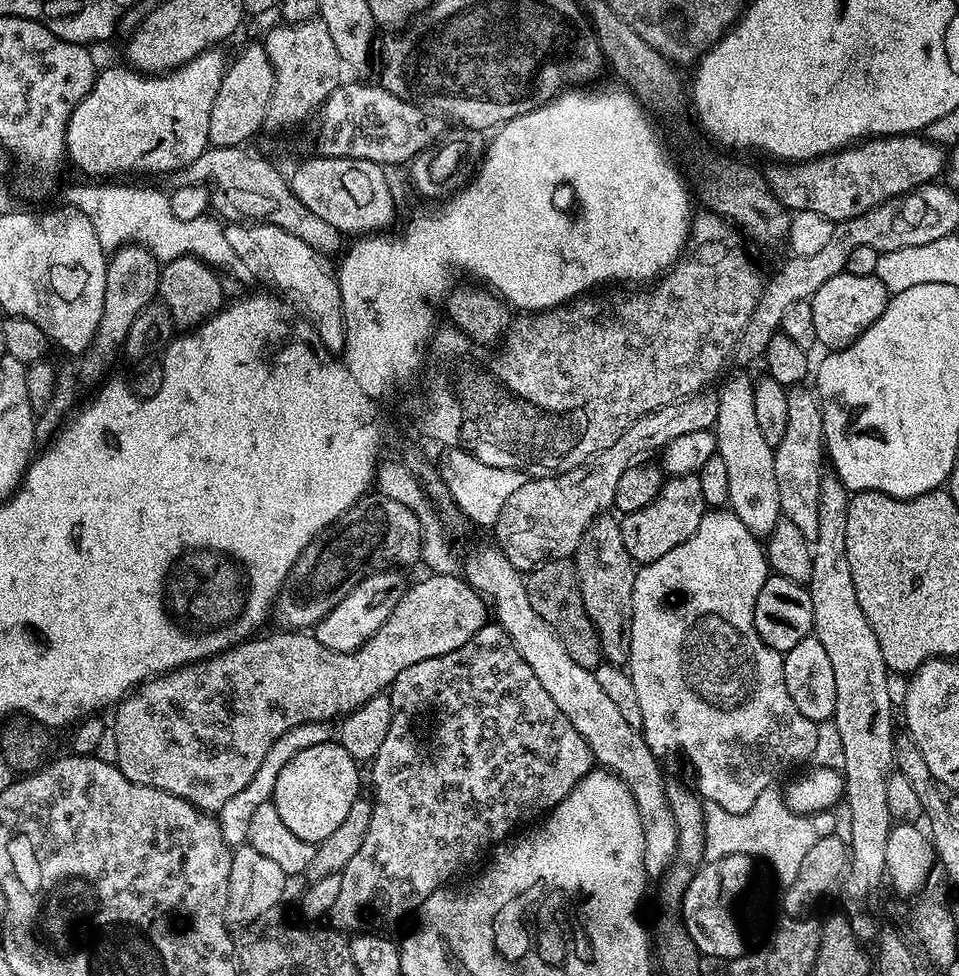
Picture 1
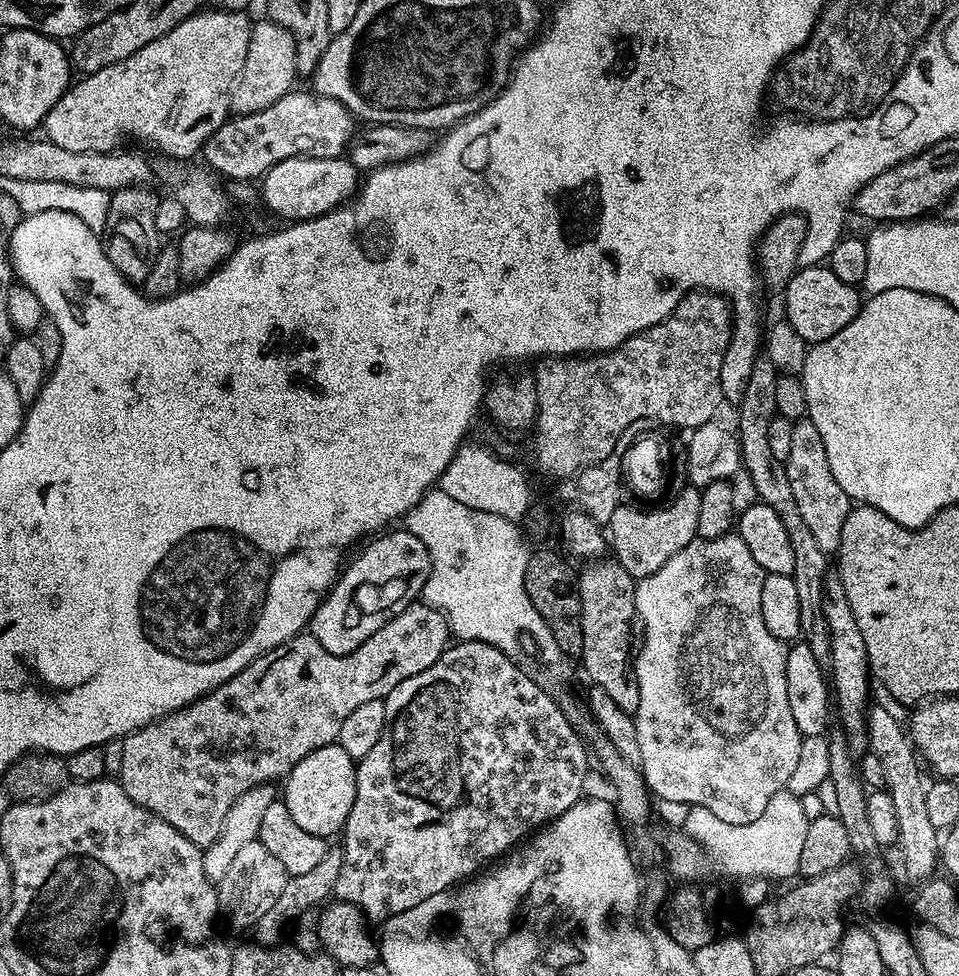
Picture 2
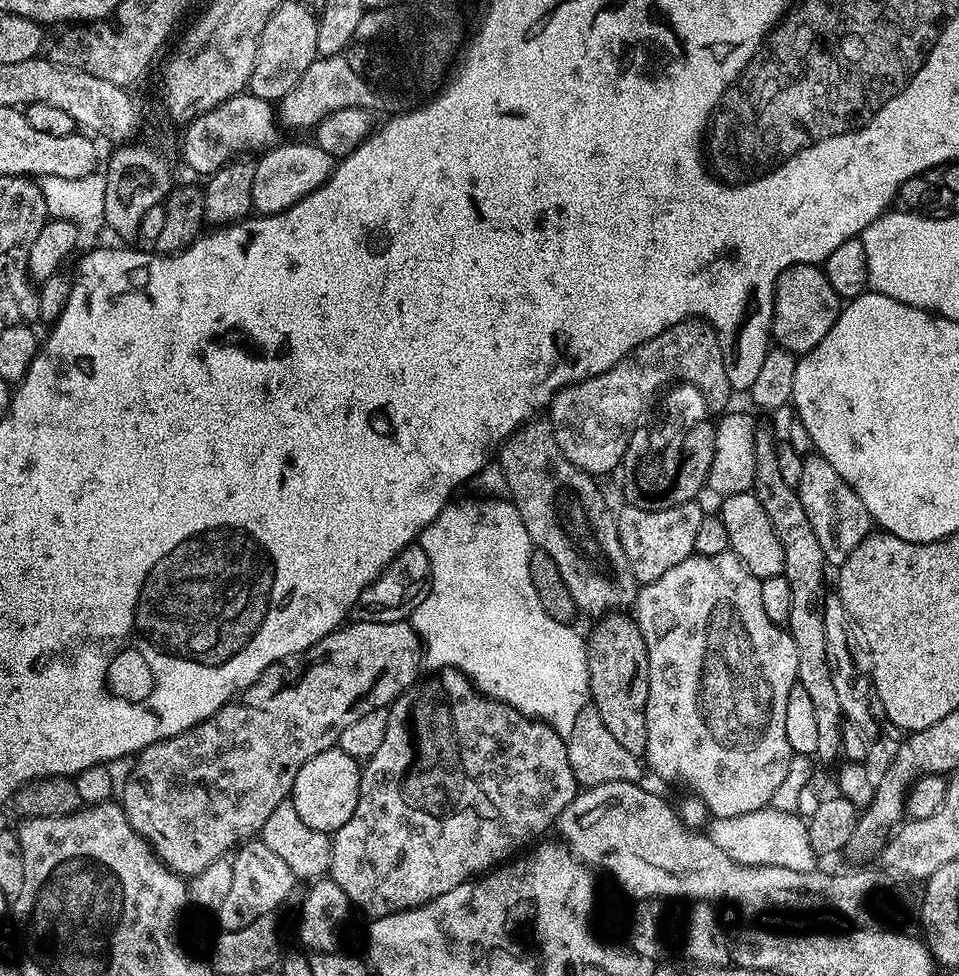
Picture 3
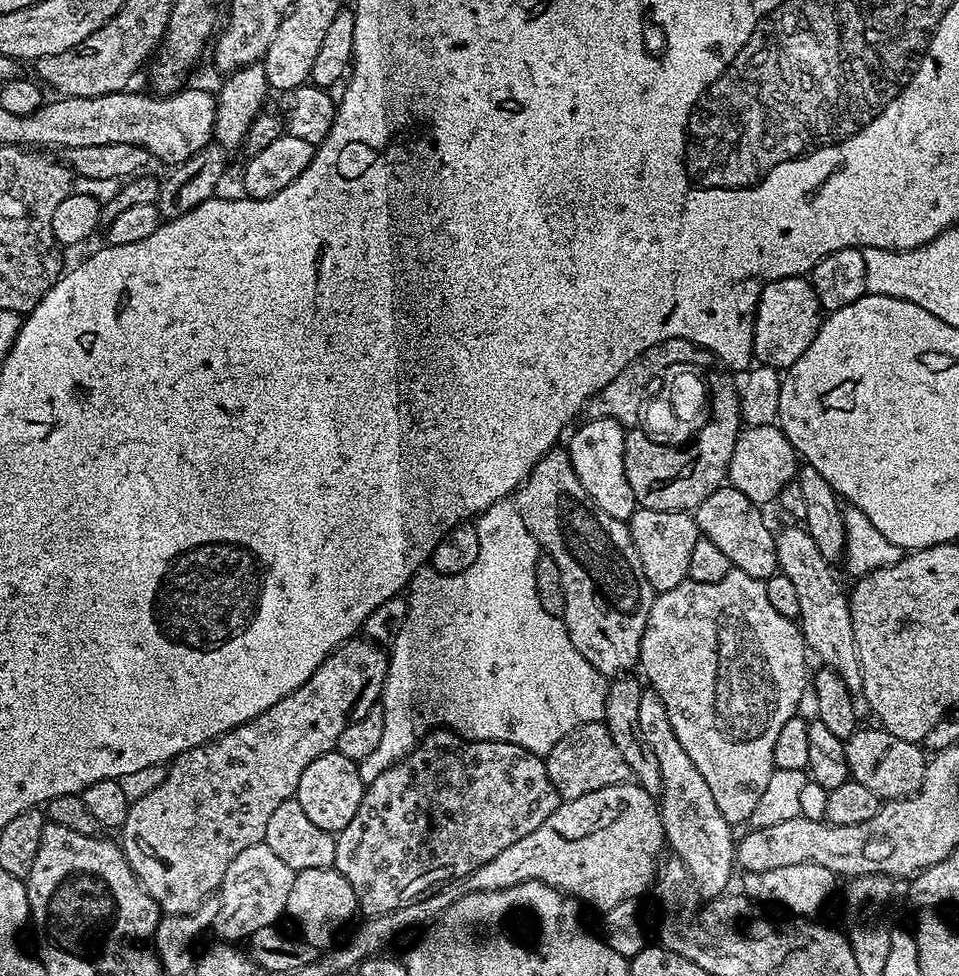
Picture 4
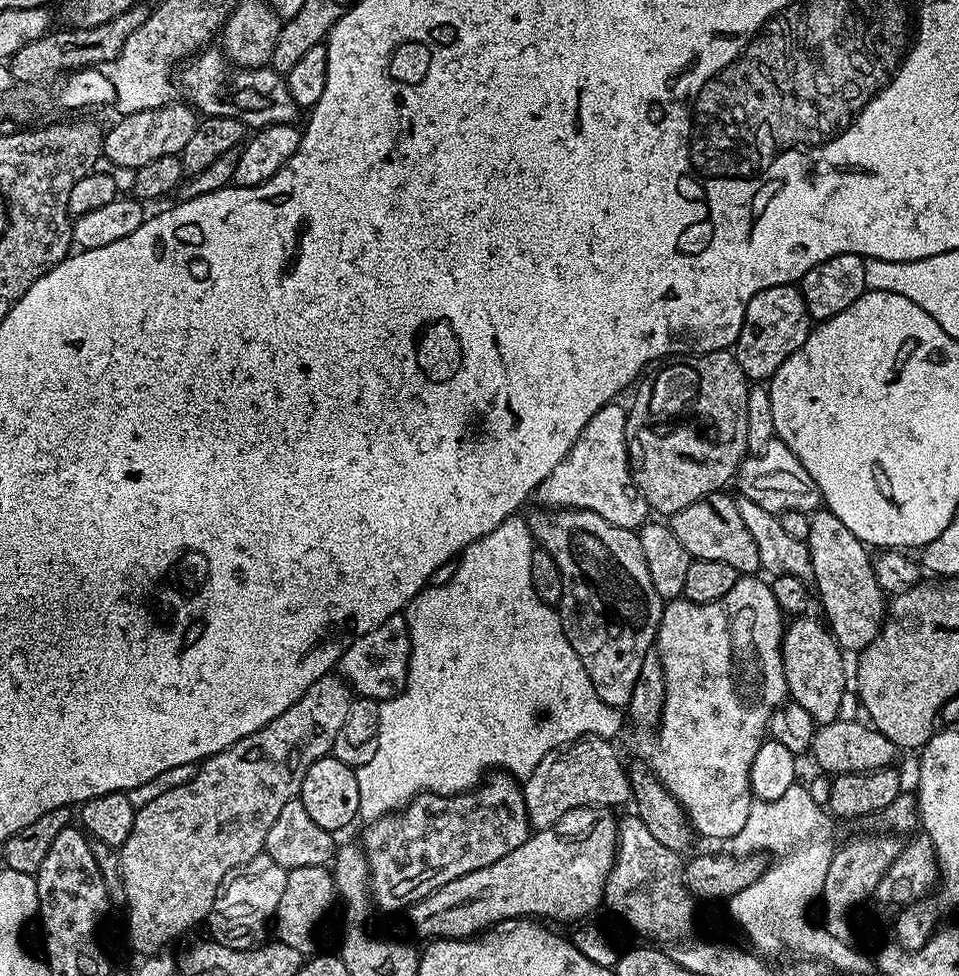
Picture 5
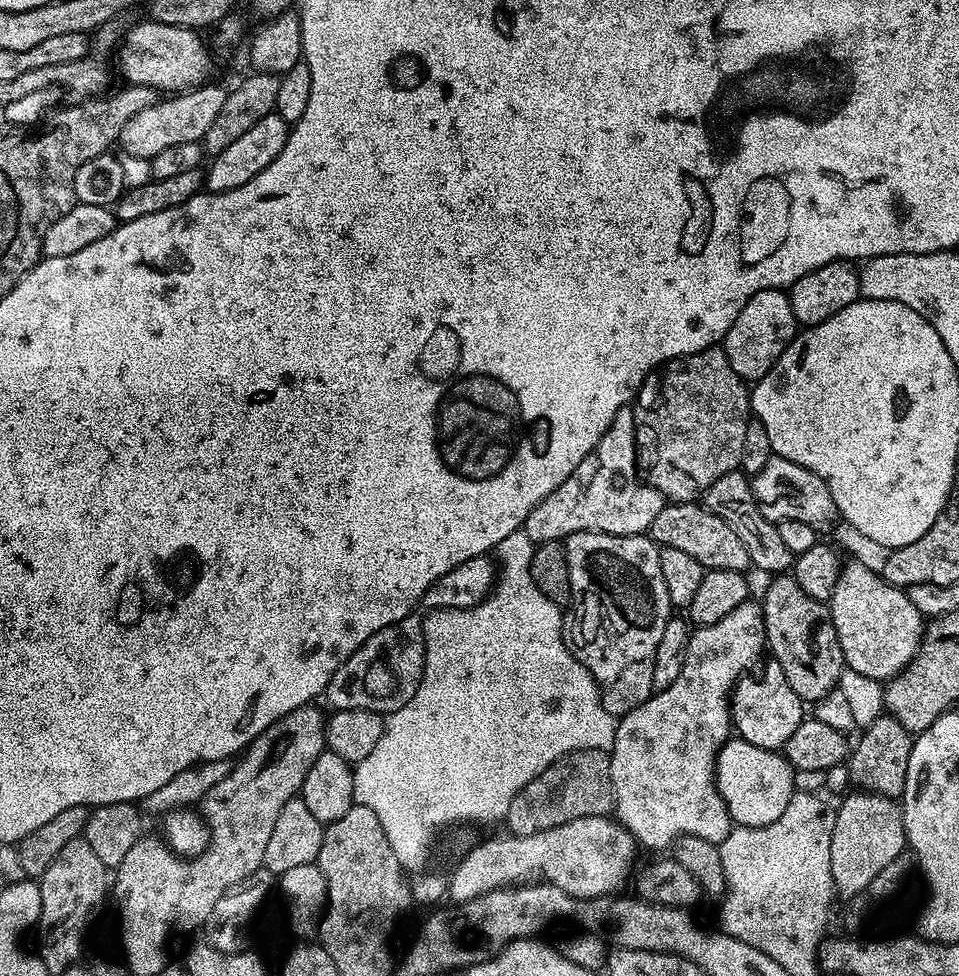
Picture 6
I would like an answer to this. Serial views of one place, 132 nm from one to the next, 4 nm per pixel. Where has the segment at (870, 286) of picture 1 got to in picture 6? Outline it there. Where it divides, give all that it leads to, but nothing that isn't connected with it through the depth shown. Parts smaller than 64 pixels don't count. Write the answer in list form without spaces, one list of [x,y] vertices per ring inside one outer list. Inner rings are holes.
[[[779,288],[758,290],[758,294],[754,294],[746,306],[742,306],[742,314],[734,318],[734,326],[730,326],[724,336],[722,347],[736,373],[746,382],[755,382],[776,365],[788,343],[797,335],[798,325],[787,291]]]

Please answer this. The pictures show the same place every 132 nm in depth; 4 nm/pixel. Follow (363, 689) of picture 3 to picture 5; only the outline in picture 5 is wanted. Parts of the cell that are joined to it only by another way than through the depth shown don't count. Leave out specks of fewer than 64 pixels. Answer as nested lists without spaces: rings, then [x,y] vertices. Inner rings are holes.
[[[329,674],[318,678],[318,682],[314,682],[314,686],[310,686],[310,690],[306,690],[306,694],[302,694],[302,698],[298,698],[298,702],[294,702],[294,706],[290,706],[290,710],[278,714],[278,718],[274,718],[266,726],[262,726],[262,730],[234,742],[234,746],[209,756],[197,767],[194,778],[190,778],[190,782],[186,782],[182,786],[174,786],[174,790],[169,790],[168,793],[161,794],[159,798],[154,798],[154,802],[149,802],[146,806],[136,809],[130,838],[126,838],[126,842],[118,851],[122,862],[122,882],[126,886],[128,944],[137,952],[137,957],[147,958],[157,955],[161,950],[167,949],[164,947],[175,936],[182,935],[187,928],[192,928],[195,924],[200,924],[203,920],[207,921],[211,917],[214,898],[218,894],[218,886],[222,882],[222,878],[226,878],[226,874],[230,874],[230,870],[234,870],[234,866],[242,866],[242,862],[250,862],[250,858],[264,852],[266,834],[270,834],[270,826],[274,826],[274,821],[278,819],[278,813],[282,811],[282,806],[286,806],[286,802],[299,797],[302,778],[306,778],[306,770],[310,770],[310,766],[314,766],[314,762],[318,762],[318,758],[331,753],[334,738],[338,738],[338,729],[342,727],[342,721],[346,718],[346,710],[350,710],[353,699],[353,693],[339,675]]]

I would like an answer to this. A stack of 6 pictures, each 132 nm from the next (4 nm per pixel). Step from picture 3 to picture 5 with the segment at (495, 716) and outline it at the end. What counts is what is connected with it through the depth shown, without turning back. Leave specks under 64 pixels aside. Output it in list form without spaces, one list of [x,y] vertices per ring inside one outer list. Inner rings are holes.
[[[496,770],[471,792],[456,796],[423,792],[399,812],[373,820],[365,828],[362,847],[370,870],[372,903],[377,909],[396,912],[417,904],[446,882],[518,850],[529,838],[530,817],[521,781]]]

